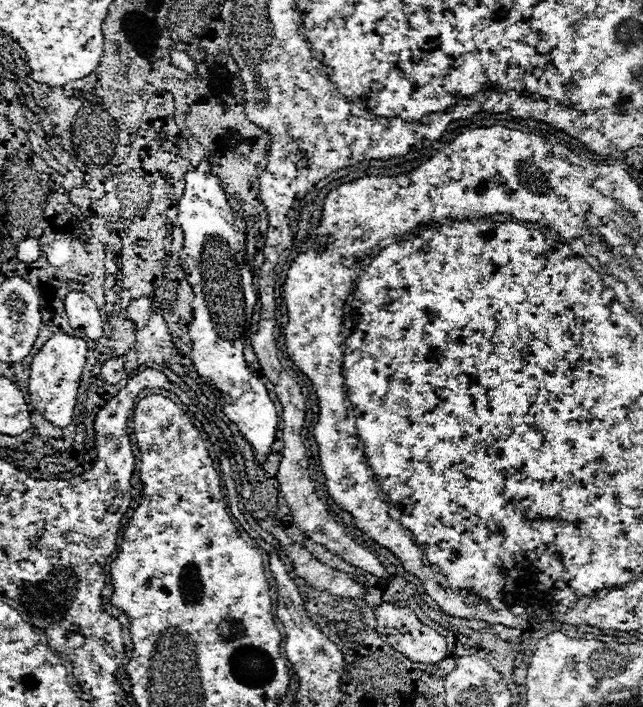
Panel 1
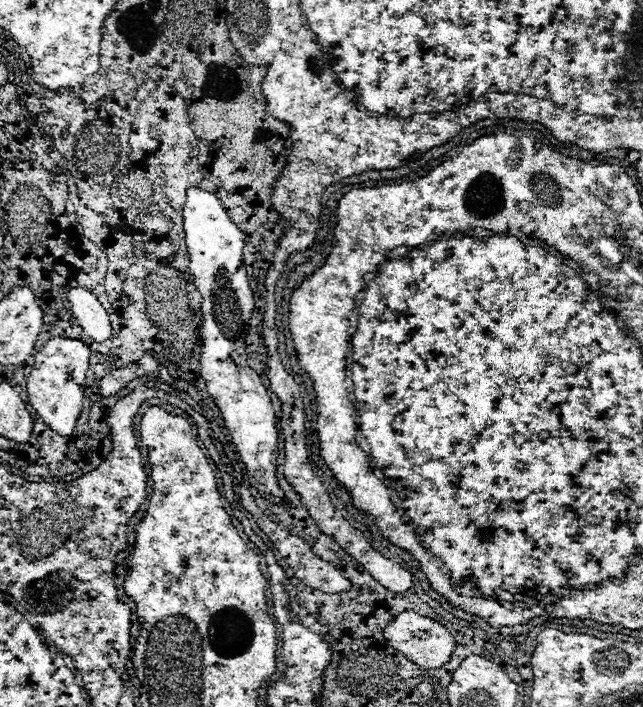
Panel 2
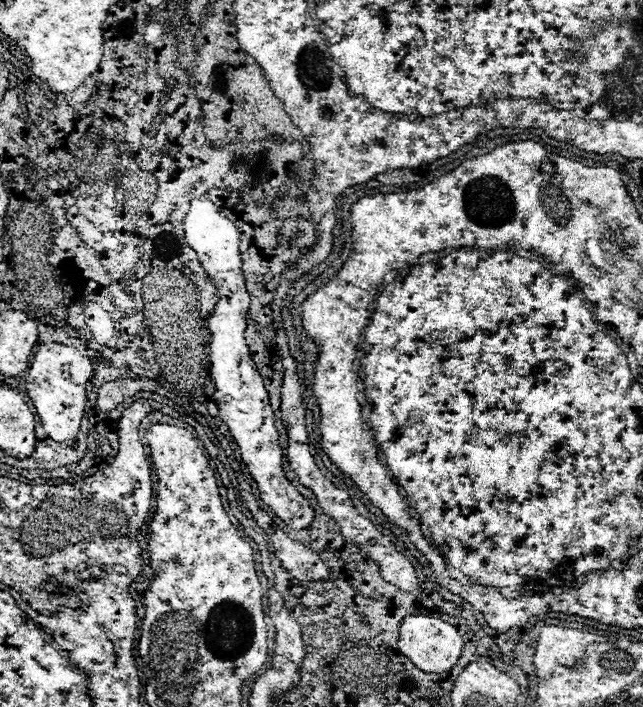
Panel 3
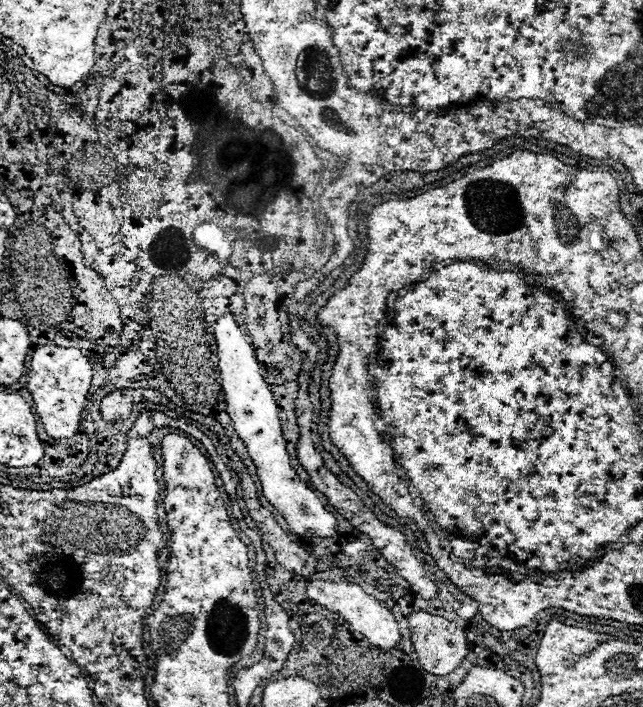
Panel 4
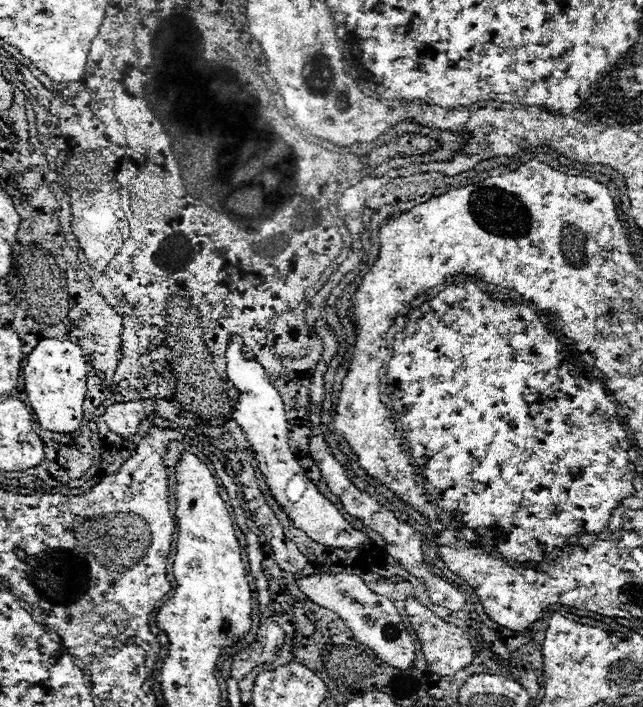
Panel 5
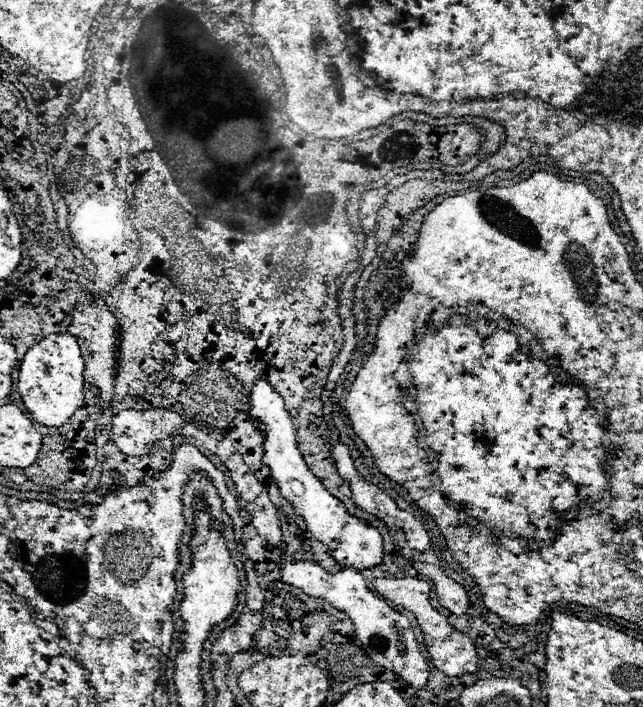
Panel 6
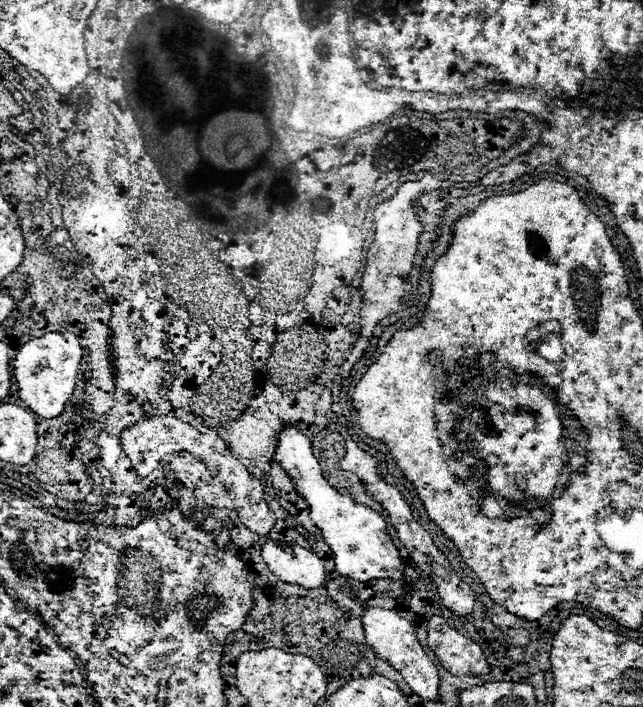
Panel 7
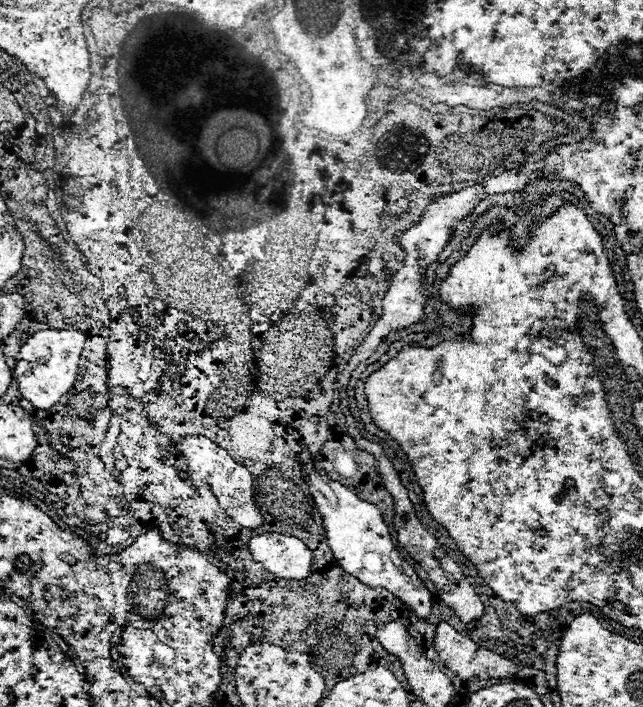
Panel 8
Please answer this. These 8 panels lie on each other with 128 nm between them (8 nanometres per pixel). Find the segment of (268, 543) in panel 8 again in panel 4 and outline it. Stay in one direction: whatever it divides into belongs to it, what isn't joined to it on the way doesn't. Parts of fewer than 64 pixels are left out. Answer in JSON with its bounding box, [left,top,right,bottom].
[306,580,400,650]

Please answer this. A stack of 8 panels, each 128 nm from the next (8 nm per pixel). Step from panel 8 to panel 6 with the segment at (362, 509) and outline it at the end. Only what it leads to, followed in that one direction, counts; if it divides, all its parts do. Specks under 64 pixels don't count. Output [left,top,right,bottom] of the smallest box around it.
[248,378,382,570]

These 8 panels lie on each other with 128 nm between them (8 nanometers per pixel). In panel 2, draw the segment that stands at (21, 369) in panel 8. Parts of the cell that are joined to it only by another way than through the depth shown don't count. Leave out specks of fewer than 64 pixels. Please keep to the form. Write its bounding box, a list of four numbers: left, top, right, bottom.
[28,336,90,436]

